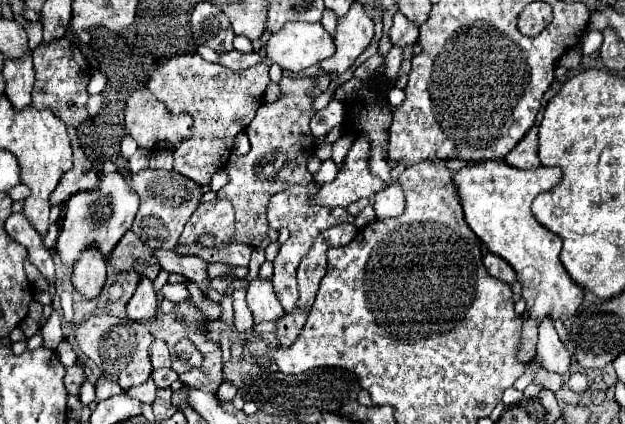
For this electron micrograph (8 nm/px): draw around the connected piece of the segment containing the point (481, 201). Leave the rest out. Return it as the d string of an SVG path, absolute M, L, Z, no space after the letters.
M486 160L464 166L454 176L464 216L472 232L488 246L496 256L502 256L518 274L522 284L522 298L526 300L526 312L534 320L568 320L576 314L584 300L584 288L572 282L570 274L562 266L558 254L562 240L538 224L530 206L534 198L546 190L552 190L562 182L560 168L534 168L516 170L506 162Z

